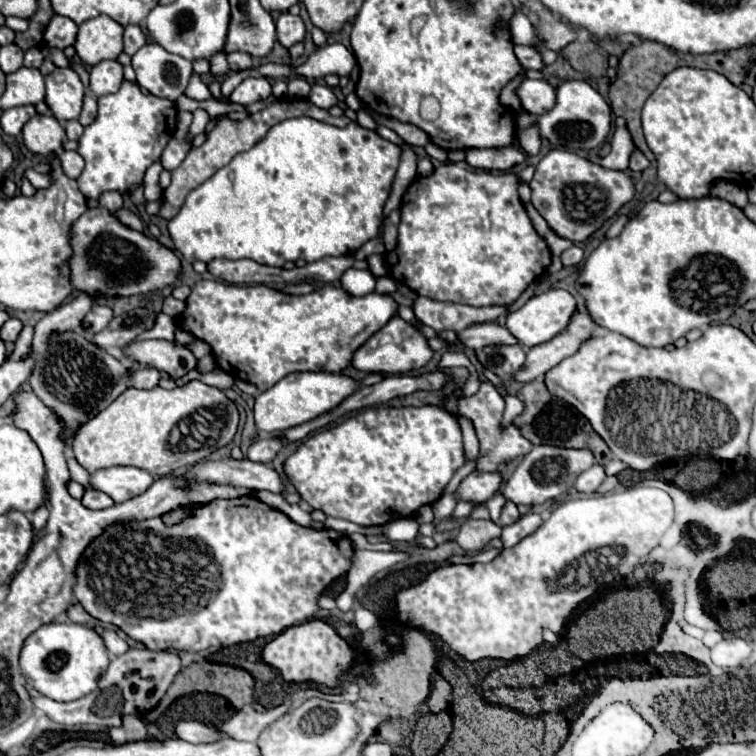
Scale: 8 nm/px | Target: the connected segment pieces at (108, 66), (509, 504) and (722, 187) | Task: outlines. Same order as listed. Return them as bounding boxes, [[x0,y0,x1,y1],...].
[[89,61,123,97],[499,501,519,525],[709,181,749,209]]

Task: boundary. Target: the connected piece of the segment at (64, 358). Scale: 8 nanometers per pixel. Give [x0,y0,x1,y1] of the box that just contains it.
[31,333,159,437]

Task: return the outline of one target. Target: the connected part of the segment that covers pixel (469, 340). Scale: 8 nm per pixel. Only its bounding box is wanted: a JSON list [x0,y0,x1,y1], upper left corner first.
[439,323,517,349]

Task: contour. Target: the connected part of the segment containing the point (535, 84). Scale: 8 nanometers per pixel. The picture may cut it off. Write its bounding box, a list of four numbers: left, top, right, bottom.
[517,79,557,115]

